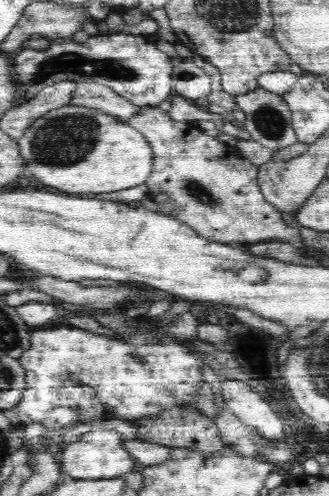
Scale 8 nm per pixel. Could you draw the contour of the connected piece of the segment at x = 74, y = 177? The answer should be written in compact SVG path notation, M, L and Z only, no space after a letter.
M68 104L50 110L34 120L32 126L16 141L30 180L40 180L46 186L54 186L70 194L102 194L133 188L144 184L153 169L152 147L146 137L122 119L93 108Z

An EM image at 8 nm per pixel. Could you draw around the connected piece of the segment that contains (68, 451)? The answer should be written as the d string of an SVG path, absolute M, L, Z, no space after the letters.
M95 428L75 442L63 446L61 472L76 480L113 479L126 475L135 467L136 459L126 451L117 431Z

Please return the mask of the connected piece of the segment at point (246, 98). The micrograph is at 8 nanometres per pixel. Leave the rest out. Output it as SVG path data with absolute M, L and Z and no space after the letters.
M259 86L237 95L236 102L246 117L243 128L262 146L276 151L298 142L284 95Z

